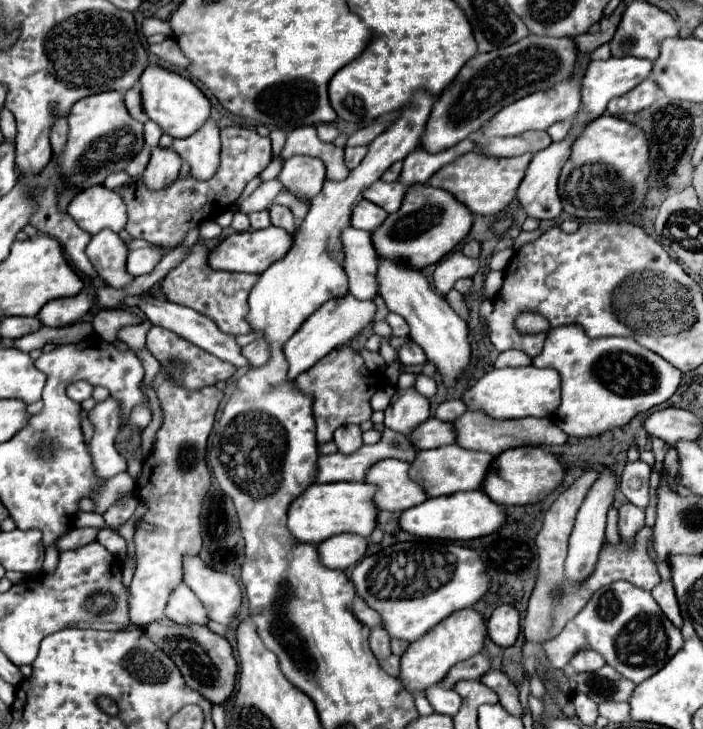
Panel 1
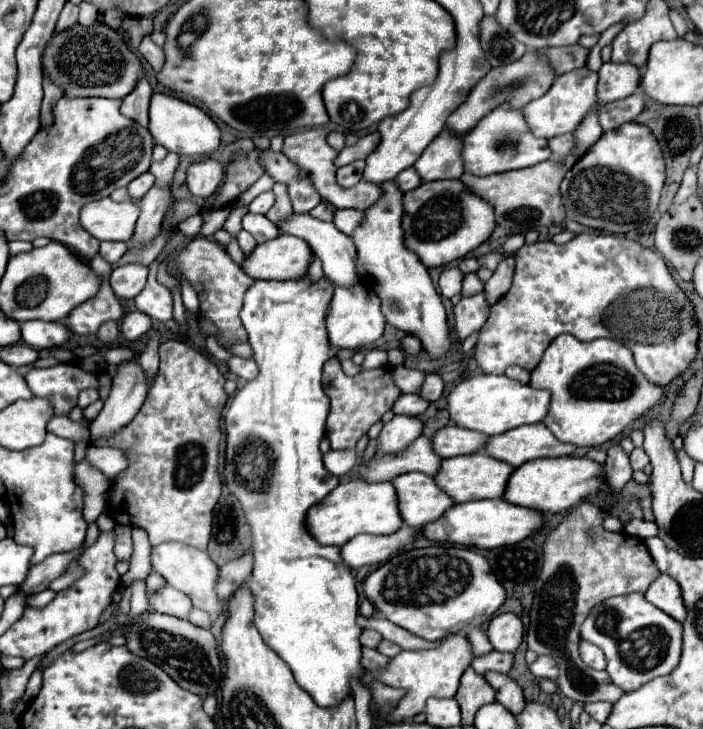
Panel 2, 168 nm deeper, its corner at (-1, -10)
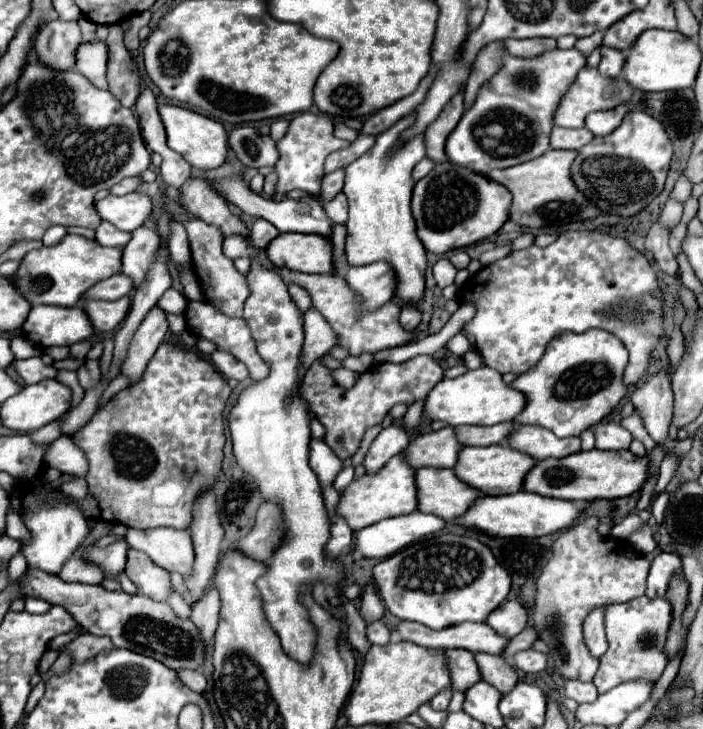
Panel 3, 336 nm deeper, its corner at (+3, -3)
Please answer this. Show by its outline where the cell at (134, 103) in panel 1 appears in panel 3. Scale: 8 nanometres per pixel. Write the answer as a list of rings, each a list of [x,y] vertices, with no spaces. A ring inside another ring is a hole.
[[[119,24],[109,26],[107,36],[109,64],[107,64],[107,82],[109,92],[127,108],[131,108],[139,94],[139,80],[131,70],[131,52],[123,44],[123,28]]]

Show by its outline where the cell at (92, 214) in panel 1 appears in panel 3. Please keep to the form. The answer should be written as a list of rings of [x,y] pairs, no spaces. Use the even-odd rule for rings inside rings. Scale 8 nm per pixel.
[[[129,192],[125,196],[107,196],[95,204],[99,216],[119,230],[133,232],[135,228],[143,226],[153,212],[151,198],[143,192]]]

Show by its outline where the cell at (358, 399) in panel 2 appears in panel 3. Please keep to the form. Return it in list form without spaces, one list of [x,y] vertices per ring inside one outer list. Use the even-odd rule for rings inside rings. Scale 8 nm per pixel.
[[[415,356],[403,364],[391,364],[385,362],[381,364],[381,372],[377,368],[371,368],[367,372],[361,374],[359,382],[345,390],[339,384],[333,382],[329,368],[325,368],[319,360],[313,362],[313,366],[309,368],[303,384],[301,384],[301,398],[305,398],[309,410],[317,416],[317,420],[325,426],[325,444],[341,458],[347,460],[351,458],[357,450],[359,444],[363,440],[363,434],[367,428],[377,426],[383,422],[383,418],[387,416],[387,412],[395,406],[395,404],[405,404],[411,406],[417,400],[423,400],[429,390],[433,388],[433,384],[437,384],[439,380],[443,380],[443,366],[431,358],[431,356]]]

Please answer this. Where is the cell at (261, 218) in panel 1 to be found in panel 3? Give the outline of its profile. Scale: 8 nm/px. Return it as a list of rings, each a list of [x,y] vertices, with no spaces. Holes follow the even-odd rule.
[[[255,220],[251,226],[251,242],[255,244],[255,248],[265,250],[267,244],[277,236],[279,236],[279,230],[265,220]]]

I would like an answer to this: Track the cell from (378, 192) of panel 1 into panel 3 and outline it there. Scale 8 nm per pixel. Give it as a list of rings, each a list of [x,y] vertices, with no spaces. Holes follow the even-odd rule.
[[[301,112],[291,120],[289,132],[277,142],[279,160],[275,164],[275,172],[279,176],[275,194],[285,194],[289,190],[305,190],[311,194],[319,194],[319,184],[323,178],[323,162],[329,152],[341,150],[349,146],[349,142],[339,140],[333,136],[333,120],[327,114],[313,114],[313,112]]]

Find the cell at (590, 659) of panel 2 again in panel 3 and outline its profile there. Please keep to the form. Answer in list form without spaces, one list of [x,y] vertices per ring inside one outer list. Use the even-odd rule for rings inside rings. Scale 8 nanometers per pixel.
[[[599,606],[599,608],[593,608],[593,612],[589,612],[589,616],[585,618],[585,624],[583,624],[585,644],[587,644],[587,648],[591,650],[591,654],[595,658],[603,656],[605,650],[607,650],[607,638],[605,638],[603,618],[605,618],[605,608]]]

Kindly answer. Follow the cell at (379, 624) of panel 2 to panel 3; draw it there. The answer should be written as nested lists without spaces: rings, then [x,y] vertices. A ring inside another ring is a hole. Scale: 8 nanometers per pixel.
[[[401,622],[397,626],[401,640],[413,642],[423,648],[463,648],[469,652],[487,652],[487,654],[503,654],[505,644],[509,644],[507,636],[501,636],[489,628],[489,624],[481,622],[463,622],[457,626],[449,626],[443,630],[431,630],[417,622]]]

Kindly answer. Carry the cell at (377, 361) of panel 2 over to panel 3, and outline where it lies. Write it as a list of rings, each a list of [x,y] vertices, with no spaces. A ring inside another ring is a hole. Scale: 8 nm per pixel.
[[[361,354],[361,356],[347,356],[345,360],[341,360],[341,366],[355,370],[355,372],[365,372],[367,368],[371,368],[371,354]]]

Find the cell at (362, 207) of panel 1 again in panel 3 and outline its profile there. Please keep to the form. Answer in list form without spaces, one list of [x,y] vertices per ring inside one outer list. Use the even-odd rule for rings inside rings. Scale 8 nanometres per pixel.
[[[337,194],[327,206],[325,206],[325,212],[327,216],[333,220],[333,222],[339,222],[339,224],[345,224],[347,222],[347,198],[345,194]]]

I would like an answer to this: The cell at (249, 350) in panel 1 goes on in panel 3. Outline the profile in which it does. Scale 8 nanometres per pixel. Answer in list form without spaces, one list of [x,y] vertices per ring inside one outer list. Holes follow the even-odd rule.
[[[215,350],[211,356],[209,356],[209,360],[211,360],[211,364],[217,368],[217,372],[221,372],[221,376],[223,378],[235,378],[235,380],[245,380],[247,376],[249,376],[249,372],[247,372],[247,368],[245,368],[245,364],[241,364],[239,360],[235,360],[233,356],[229,356],[227,352],[219,352],[219,350]]]

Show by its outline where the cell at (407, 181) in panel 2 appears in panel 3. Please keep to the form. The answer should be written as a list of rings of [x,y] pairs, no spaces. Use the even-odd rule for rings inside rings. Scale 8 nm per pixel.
[[[423,158],[415,168],[413,168],[413,180],[417,182],[417,180],[421,180],[421,178],[425,178],[431,170],[433,170],[433,166],[435,166],[435,162],[433,160],[429,160],[429,158]]]

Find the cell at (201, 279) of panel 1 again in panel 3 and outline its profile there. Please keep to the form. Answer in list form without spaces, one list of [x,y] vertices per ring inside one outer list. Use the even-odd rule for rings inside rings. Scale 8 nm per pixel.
[[[187,220],[183,222],[187,236],[189,236],[189,244],[191,244],[191,256],[193,256],[193,268],[197,278],[201,280],[201,286],[207,294],[207,298],[211,300],[213,306],[217,306],[221,312],[225,312],[227,316],[241,316],[243,312],[243,304],[249,298],[249,286],[243,274],[237,272],[235,264],[231,258],[227,258],[223,254],[223,236],[217,228],[205,224],[203,220]]]

